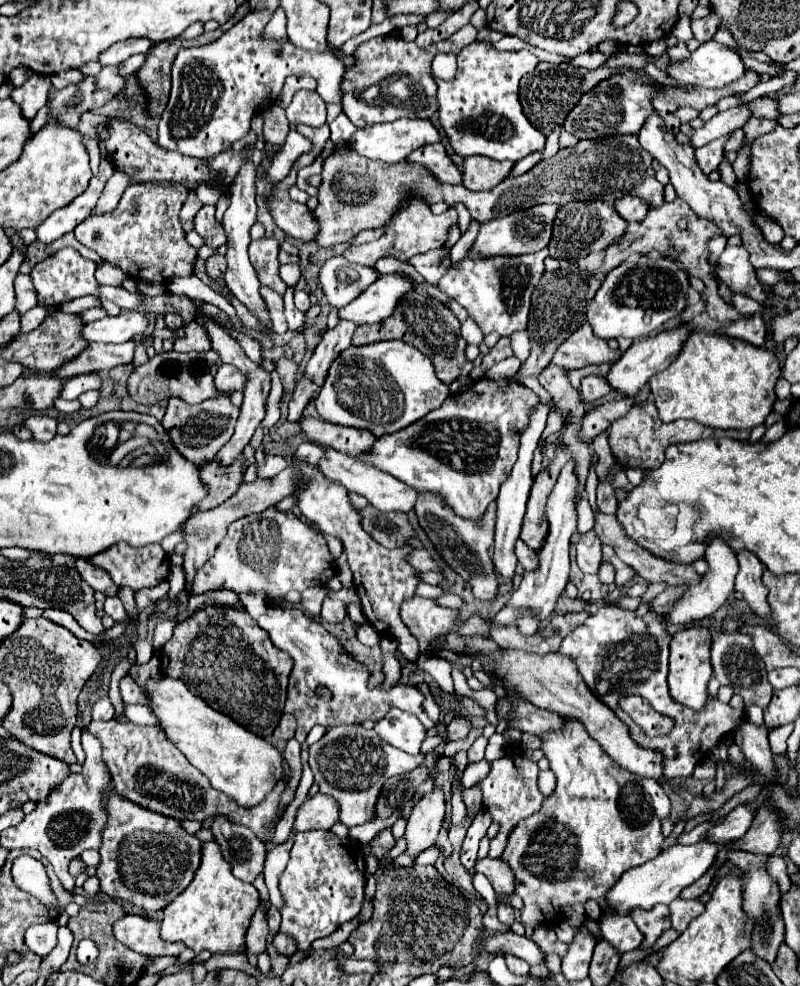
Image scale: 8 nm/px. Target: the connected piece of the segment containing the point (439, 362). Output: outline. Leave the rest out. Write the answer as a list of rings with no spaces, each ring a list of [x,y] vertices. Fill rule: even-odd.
[[[405,295],[397,303],[397,307],[395,307],[395,311],[393,311],[391,317],[387,317],[381,323],[357,327],[355,333],[353,333],[351,345],[369,345],[369,343],[389,341],[389,339],[397,339],[397,341],[409,343],[415,349],[419,349],[421,353],[425,353],[433,361],[433,367],[435,367],[437,377],[445,385],[451,385],[457,377],[465,377],[473,369],[473,363],[465,357],[465,345],[467,345],[467,341],[463,343],[463,337],[459,333],[459,321],[457,321],[457,317],[443,303],[439,303],[437,299],[431,299],[429,297],[429,305],[425,303],[423,309],[425,309],[425,313],[419,315],[415,311],[415,305],[411,305],[409,303],[409,297]]]

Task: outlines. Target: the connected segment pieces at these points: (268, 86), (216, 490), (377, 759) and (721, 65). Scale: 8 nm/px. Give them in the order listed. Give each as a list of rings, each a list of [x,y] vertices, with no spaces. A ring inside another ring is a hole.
[[[253,11],[247,13],[233,29],[223,33],[217,41],[203,45],[203,47],[191,47],[181,49],[173,63],[173,87],[169,103],[161,115],[159,121],[159,145],[167,151],[179,151],[187,157],[213,157],[225,149],[231,149],[231,145],[247,135],[251,117],[262,113],[259,109],[267,99],[270,106],[279,98],[285,79],[289,76],[311,75],[317,79],[317,93],[327,103],[341,103],[341,77],[345,73],[345,65],[335,59],[331,53],[317,53],[317,51],[305,51],[295,47],[291,41],[267,41],[263,39],[265,25],[271,21],[273,11]]]
[[[243,455],[229,469],[221,469],[221,465],[217,465],[215,461],[211,461],[209,465],[205,465],[205,469],[201,469],[199,477],[201,477],[201,483],[207,485],[207,497],[205,497],[205,501],[197,503],[197,509],[213,509],[221,501],[225,501],[229,497],[229,493],[231,495],[235,493],[235,489],[243,481],[241,459],[243,459]]]
[[[337,725],[329,727],[325,735],[309,747],[309,765],[315,775],[315,783],[323,795],[329,795],[339,805],[339,821],[347,827],[363,825],[373,819],[373,801],[387,777],[413,771],[423,763],[423,753],[417,757],[401,753],[381,741],[375,731],[367,731],[363,725]]]
[[[707,41],[699,45],[689,57],[673,61],[669,59],[667,75],[681,85],[705,85],[709,89],[725,87],[745,73],[745,65],[737,51],[717,43]]]

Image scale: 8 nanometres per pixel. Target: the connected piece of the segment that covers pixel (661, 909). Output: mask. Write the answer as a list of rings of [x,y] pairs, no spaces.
[[[657,905],[651,911],[633,911],[631,913],[635,925],[639,927],[639,931],[643,933],[645,941],[643,941],[643,949],[651,951],[651,947],[655,945],[655,941],[659,939],[659,935],[671,927],[671,919],[669,919],[669,907],[667,905]]]

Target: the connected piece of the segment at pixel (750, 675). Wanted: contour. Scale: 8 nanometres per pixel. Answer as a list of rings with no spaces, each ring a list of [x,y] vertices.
[[[719,631],[711,641],[711,665],[713,675],[721,681],[721,685],[735,685],[735,693],[739,693],[745,705],[767,707],[773,695],[773,687],[767,681],[767,669],[763,659],[753,647],[753,637],[747,633],[723,633]]]

